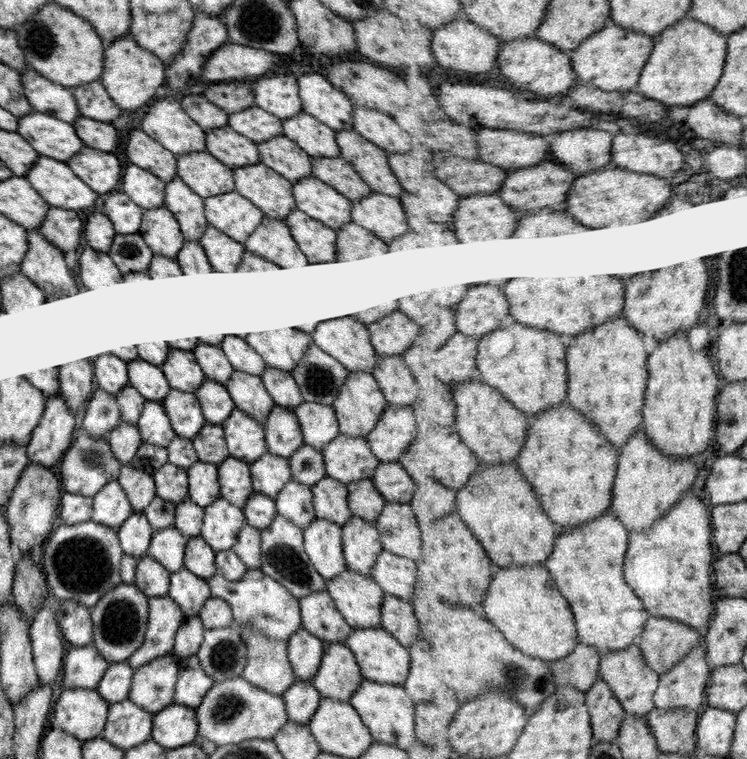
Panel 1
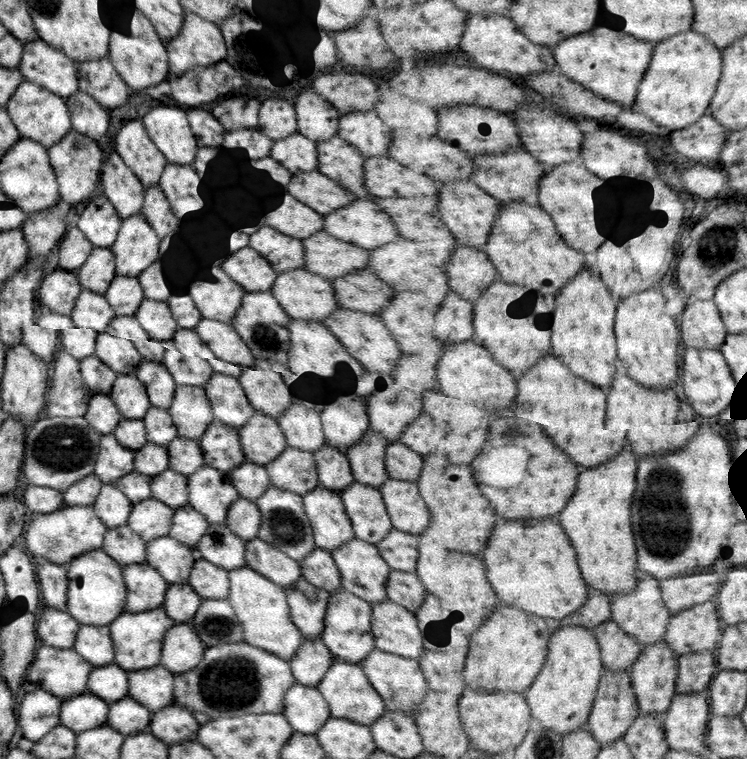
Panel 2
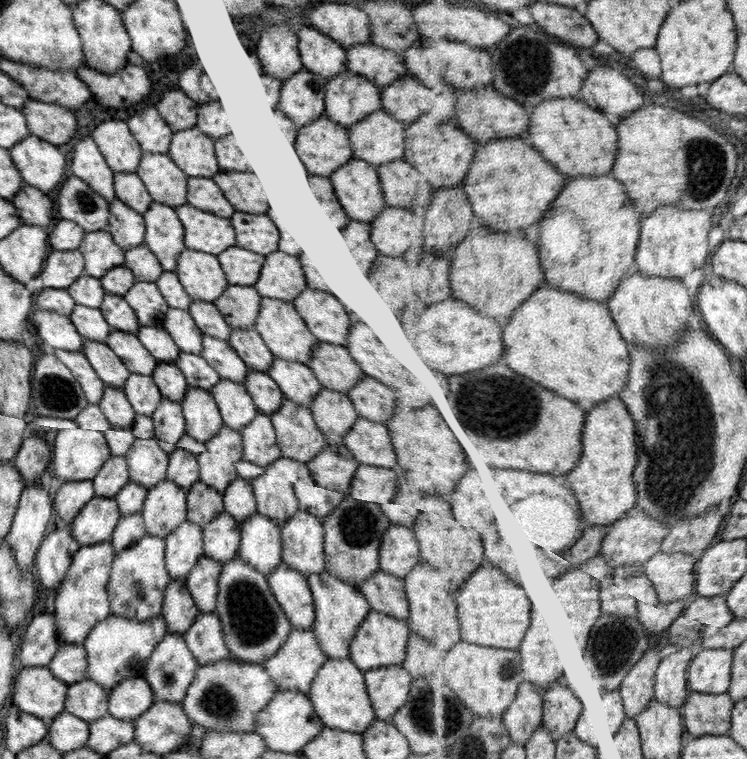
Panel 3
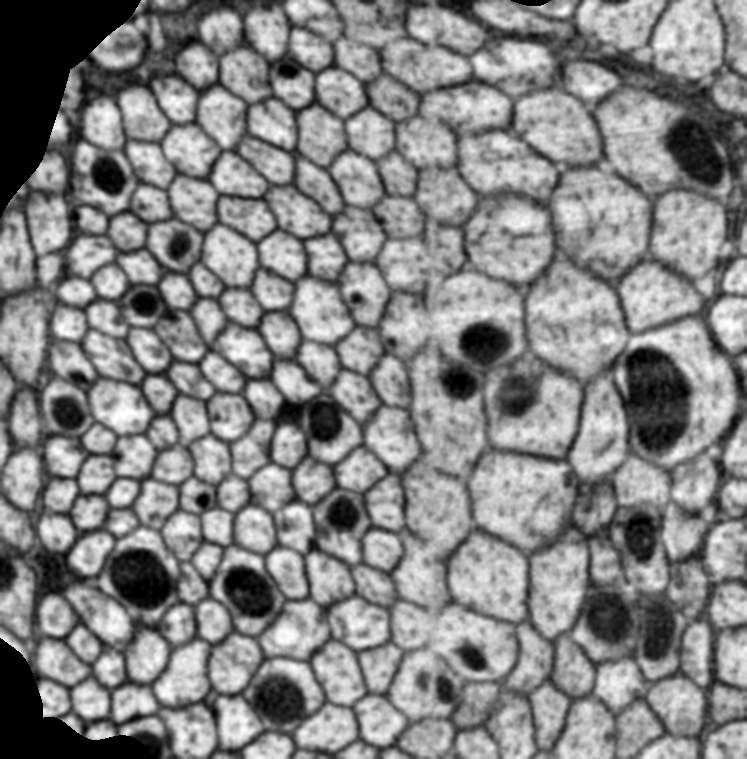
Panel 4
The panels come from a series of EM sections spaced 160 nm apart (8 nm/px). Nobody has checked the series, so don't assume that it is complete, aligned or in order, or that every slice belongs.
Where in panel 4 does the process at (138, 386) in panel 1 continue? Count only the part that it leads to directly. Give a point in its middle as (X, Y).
(102, 315)

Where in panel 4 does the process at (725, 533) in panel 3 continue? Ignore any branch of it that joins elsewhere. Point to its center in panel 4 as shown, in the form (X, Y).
(736, 497)

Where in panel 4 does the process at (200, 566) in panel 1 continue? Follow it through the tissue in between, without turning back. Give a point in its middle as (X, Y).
(195, 496)

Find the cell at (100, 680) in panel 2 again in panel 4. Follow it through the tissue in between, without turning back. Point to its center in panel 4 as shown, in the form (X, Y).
(110, 671)

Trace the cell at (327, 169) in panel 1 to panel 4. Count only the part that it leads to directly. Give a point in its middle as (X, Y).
(321, 135)

